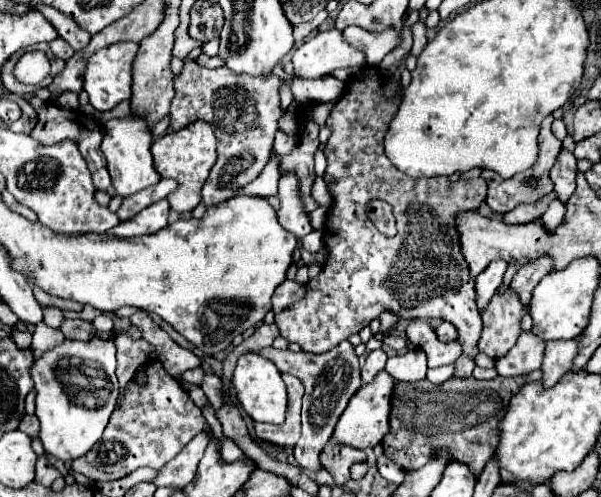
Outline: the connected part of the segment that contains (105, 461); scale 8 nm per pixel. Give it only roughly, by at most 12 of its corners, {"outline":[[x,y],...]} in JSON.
{"outline":[[159,361],[131,379],[89,453],[93,481],[161,469],[199,431],[199,407]]}

